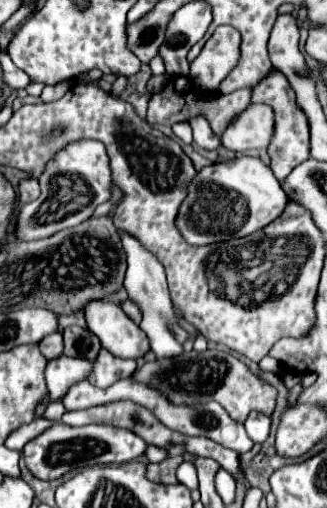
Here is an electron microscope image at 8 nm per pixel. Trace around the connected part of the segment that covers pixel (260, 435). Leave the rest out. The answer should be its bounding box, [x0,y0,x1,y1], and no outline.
[246,411,270,443]

